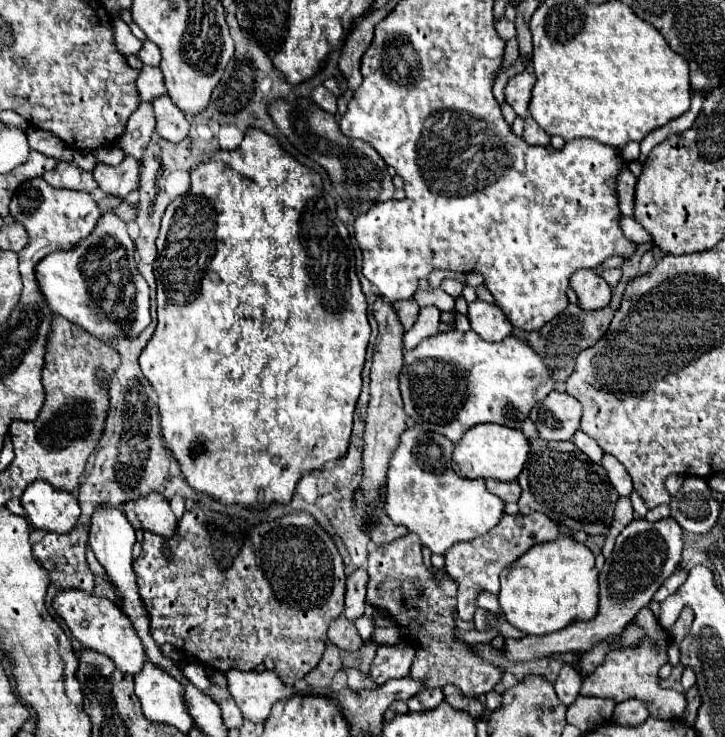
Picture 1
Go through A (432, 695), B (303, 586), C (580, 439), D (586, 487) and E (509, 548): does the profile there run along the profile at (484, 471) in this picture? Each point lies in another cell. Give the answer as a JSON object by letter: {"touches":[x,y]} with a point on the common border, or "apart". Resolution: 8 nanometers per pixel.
{"A":"apart","B":"apart","C":"apart","D":{"touches":[528,452]},"E":"apart"}

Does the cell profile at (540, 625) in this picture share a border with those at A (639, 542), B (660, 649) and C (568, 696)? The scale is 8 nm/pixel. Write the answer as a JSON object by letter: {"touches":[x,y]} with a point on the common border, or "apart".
{"A":{"touches":[574,621]},"B":"apart","C":"apart"}

